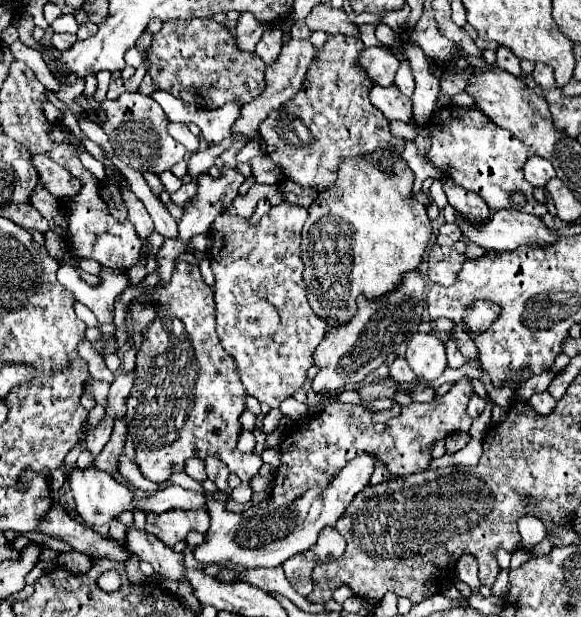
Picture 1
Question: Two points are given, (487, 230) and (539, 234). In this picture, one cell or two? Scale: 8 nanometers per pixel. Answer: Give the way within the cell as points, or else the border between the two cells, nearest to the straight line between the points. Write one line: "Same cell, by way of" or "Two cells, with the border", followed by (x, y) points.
Same cell, by way of (505, 228)

